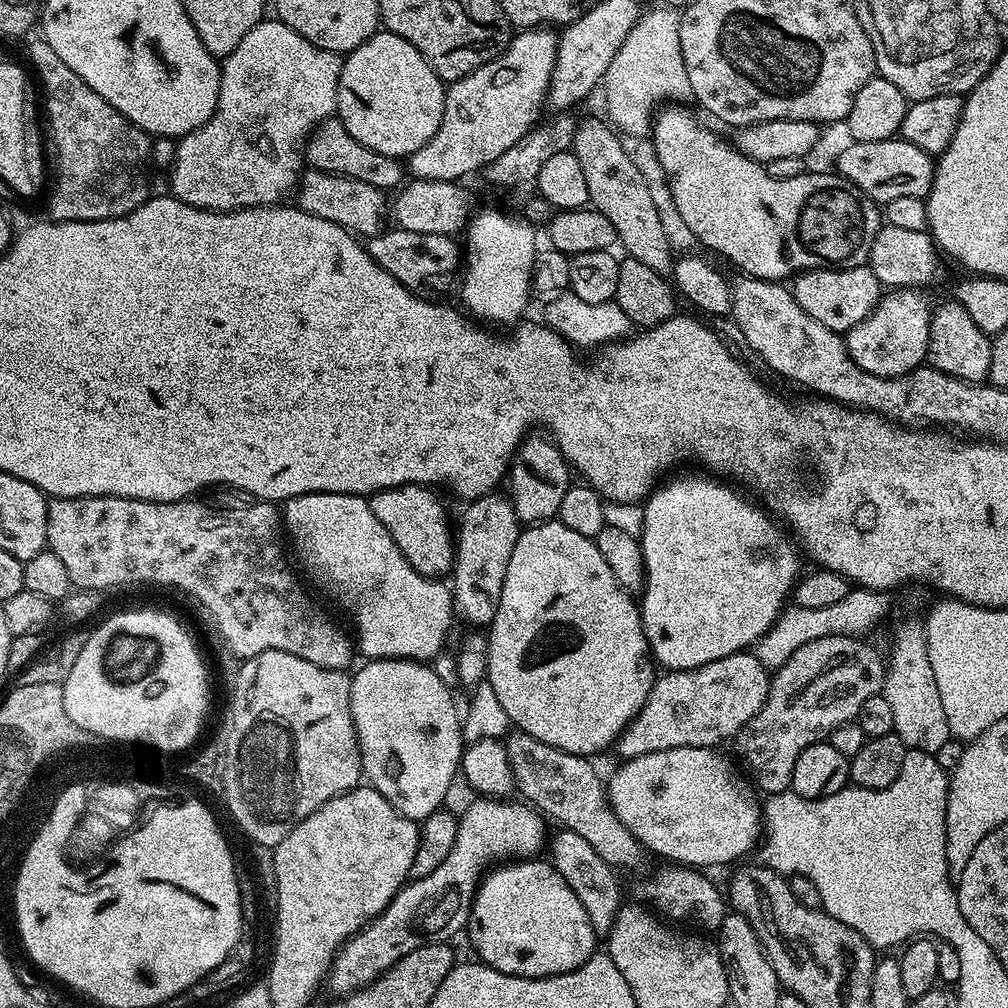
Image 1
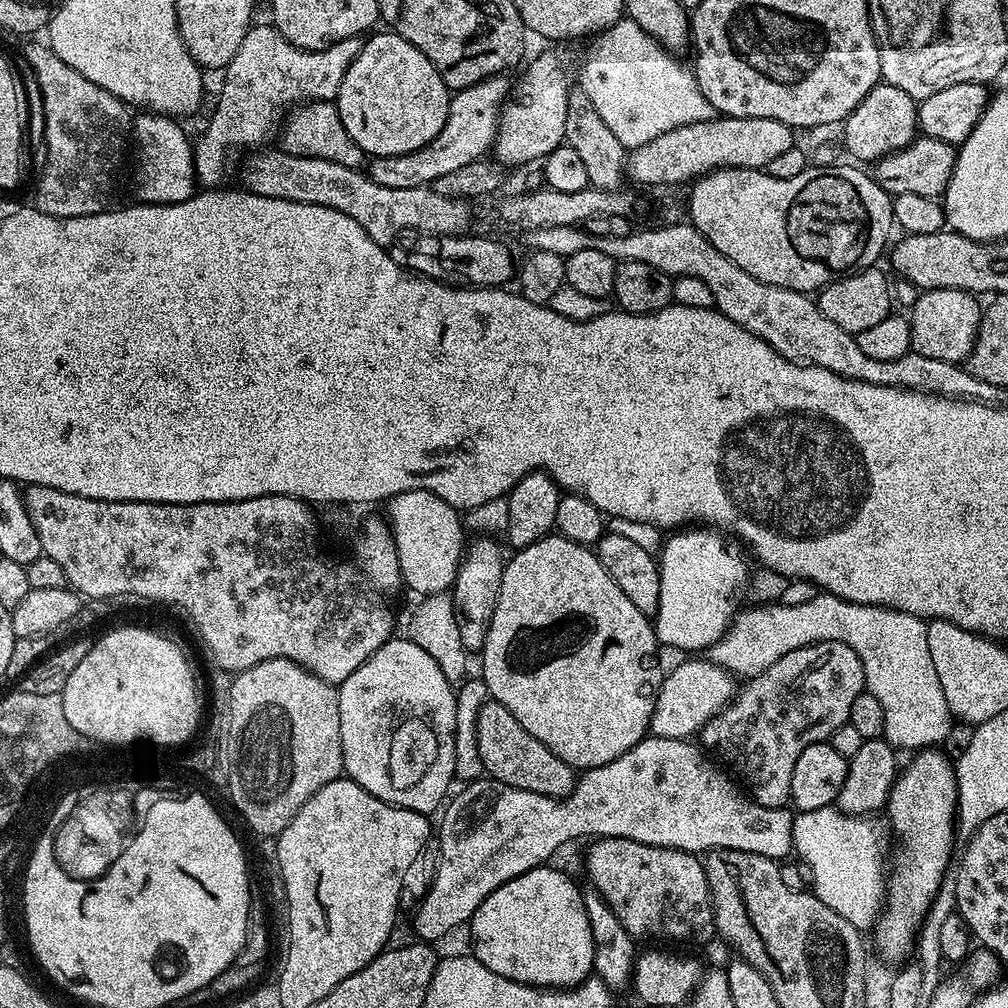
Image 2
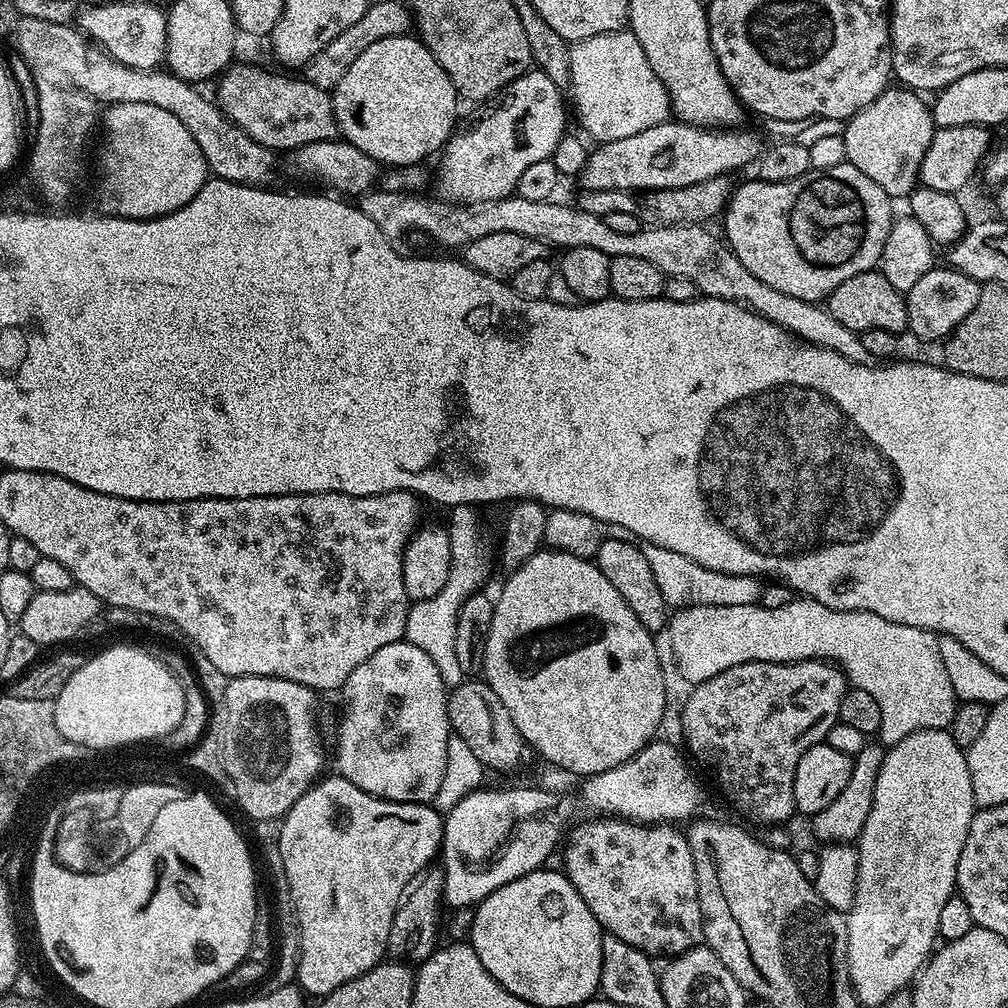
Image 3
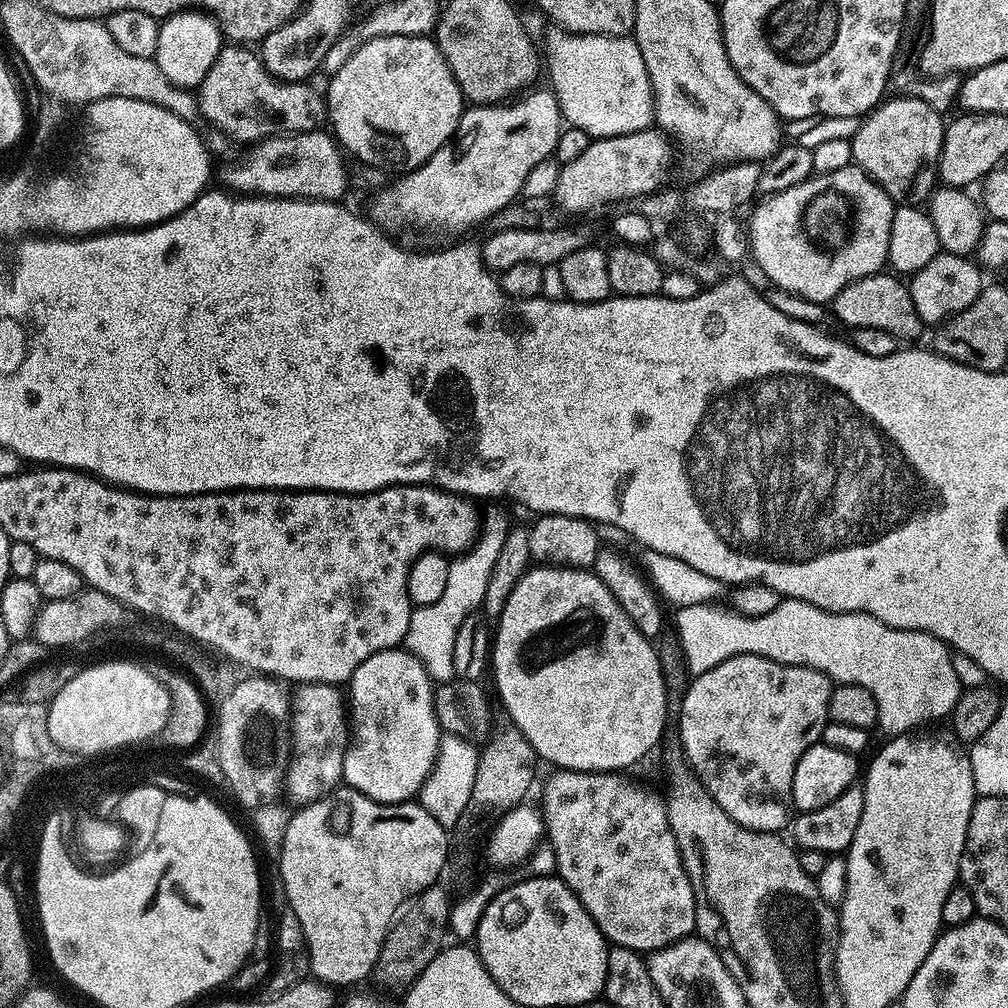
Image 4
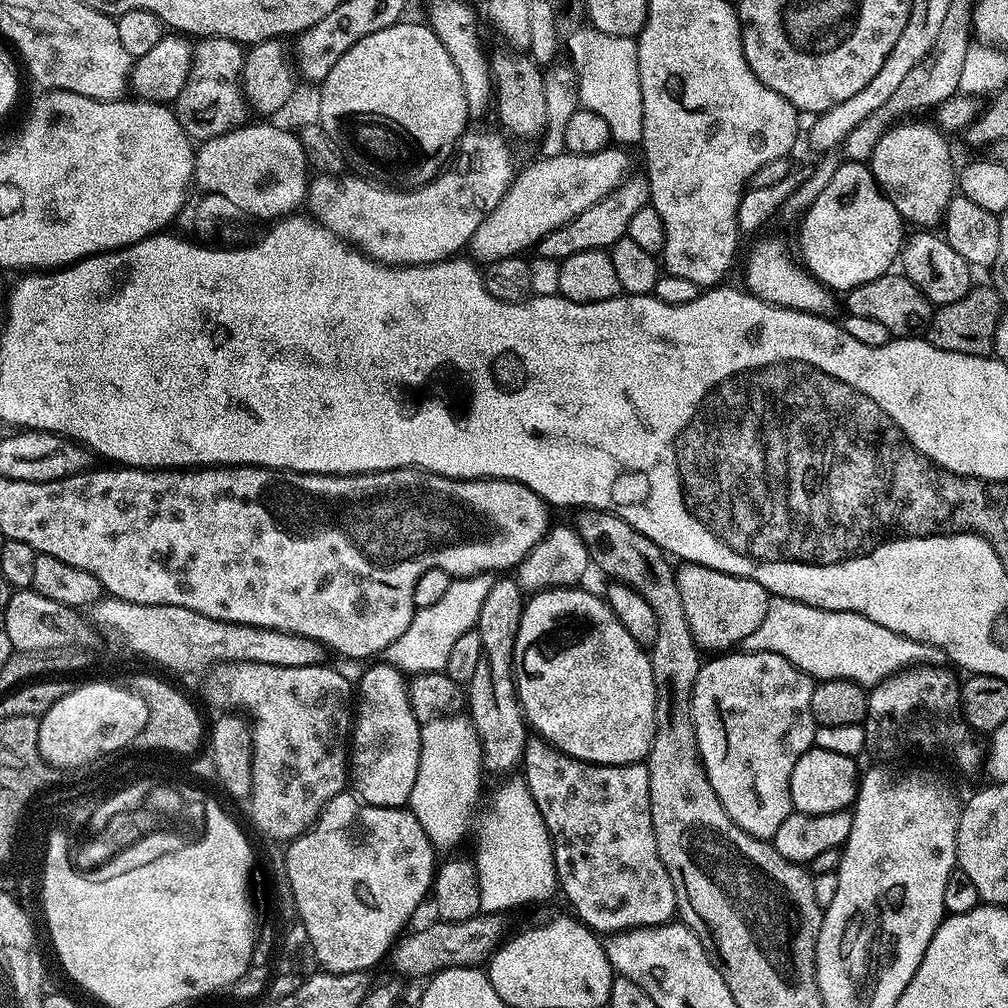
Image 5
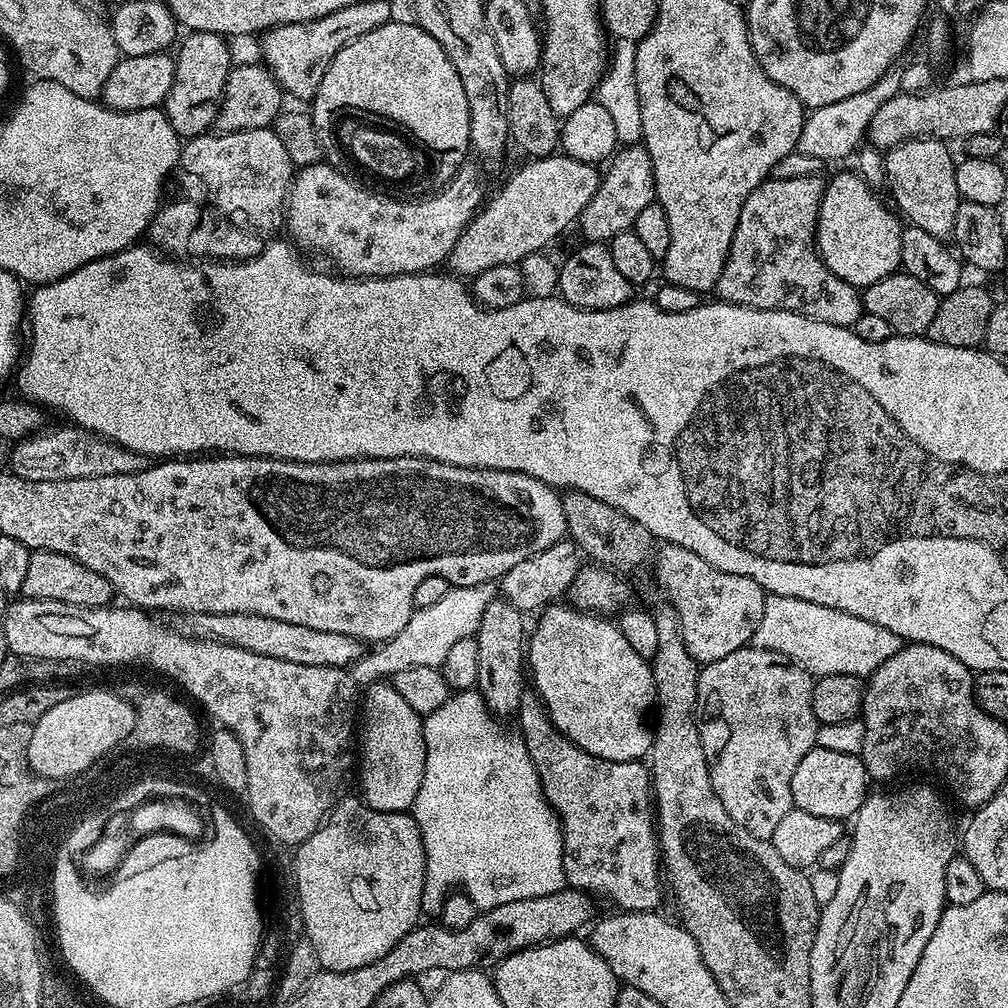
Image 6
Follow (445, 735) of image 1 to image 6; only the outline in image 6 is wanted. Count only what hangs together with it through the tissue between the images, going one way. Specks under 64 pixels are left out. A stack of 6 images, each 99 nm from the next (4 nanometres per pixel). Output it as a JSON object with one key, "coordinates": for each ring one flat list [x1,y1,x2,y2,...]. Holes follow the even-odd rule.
{"coordinates":[[377,682,369,684,362,696,362,732,364,728,364,737,358,740,358,772,360,768,360,792,365,804,369,804,374,810,383,812,408,812,412,803,418,798,418,790,422,786,422,774,426,770,426,746,424,745,424,726,422,716,410,708,409,703,401,697,395,690,392,682]]}

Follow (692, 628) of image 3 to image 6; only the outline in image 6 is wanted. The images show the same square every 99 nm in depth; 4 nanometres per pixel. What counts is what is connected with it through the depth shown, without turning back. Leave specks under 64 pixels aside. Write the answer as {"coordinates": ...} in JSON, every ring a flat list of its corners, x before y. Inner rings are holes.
{"coordinates":[[771,594,764,597,762,622,758,622,752,644,790,658,816,678,830,674,867,678,902,647,900,636,886,630,886,626,878,626,866,618,846,614,837,608,818,606,802,598]]}

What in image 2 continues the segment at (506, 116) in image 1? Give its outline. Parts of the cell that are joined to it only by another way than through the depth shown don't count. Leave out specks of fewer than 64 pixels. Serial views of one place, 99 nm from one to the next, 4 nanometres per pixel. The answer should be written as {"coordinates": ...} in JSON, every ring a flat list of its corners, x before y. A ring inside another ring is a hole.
{"coordinates":[[504,74,491,76,474,86,459,89,449,99,446,126,442,126,442,130,438,130,438,134,430,143,410,154,371,157,366,164,368,177,380,186,388,186,391,189,426,188,432,184,434,179,441,177,442,174,453,173,454,170,459,170,462,166,470,166,470,162,485,159,493,151,496,134,500,131,500,114,510,96,510,80,508,84,508,78]]}

